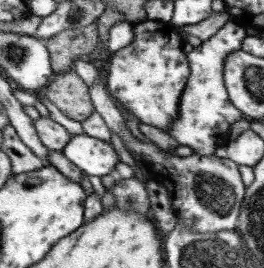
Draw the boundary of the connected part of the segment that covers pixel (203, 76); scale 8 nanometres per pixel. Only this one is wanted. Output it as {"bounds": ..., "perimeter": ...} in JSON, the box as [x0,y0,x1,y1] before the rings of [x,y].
{"bounds":[165,19,248,155],"perimeter":[[[228,19],[216,34],[185,54],[189,74],[179,97],[176,119],[165,129],[165,133],[174,139],[178,146],[186,146],[194,154],[212,155],[217,147],[229,141],[227,131],[230,125],[234,121],[248,119],[230,103],[222,73],[225,57],[239,49],[245,36],[244,28]]]}

